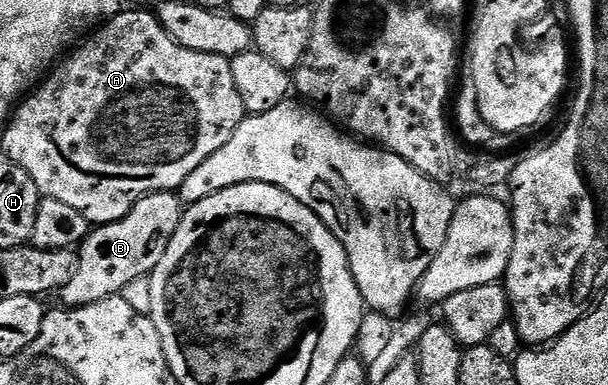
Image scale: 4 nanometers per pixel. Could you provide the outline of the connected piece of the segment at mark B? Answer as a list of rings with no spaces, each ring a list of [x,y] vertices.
[[[177,192],[148,193],[134,204],[124,219],[97,226],[77,250],[78,266],[60,291],[61,304],[66,307],[91,305],[100,299],[119,296],[132,279],[149,277],[160,259],[164,259],[164,251],[168,251],[168,243],[172,235],[176,235],[176,227],[180,227],[183,212]]]

